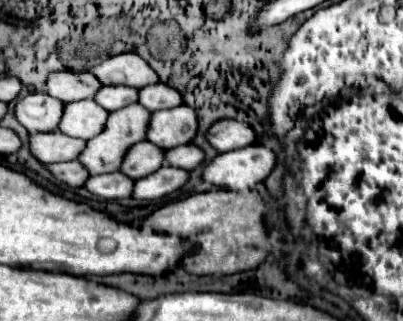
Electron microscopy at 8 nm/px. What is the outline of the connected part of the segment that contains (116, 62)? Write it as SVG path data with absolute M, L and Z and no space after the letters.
M126 52L126 54L112 56L112 58L104 60L100 66L92 68L90 72L96 74L96 78L100 78L100 82L106 84L106 86L124 84L124 86L144 88L148 84L160 82L158 74L136 52Z

